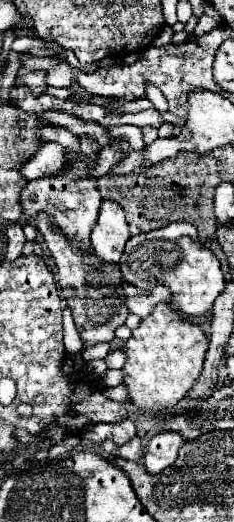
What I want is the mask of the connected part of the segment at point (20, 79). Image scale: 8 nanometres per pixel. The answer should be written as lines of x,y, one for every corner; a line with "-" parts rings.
20,67
18,75
16,75
16,85
26,85
32,89
34,95
42,95
46,89
44,77
46,77
44,71
28,71
28,69

